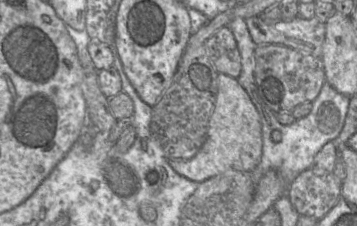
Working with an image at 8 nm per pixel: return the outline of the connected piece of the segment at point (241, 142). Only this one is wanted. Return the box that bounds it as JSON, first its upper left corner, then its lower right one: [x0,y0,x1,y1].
[169,74,262,183]

